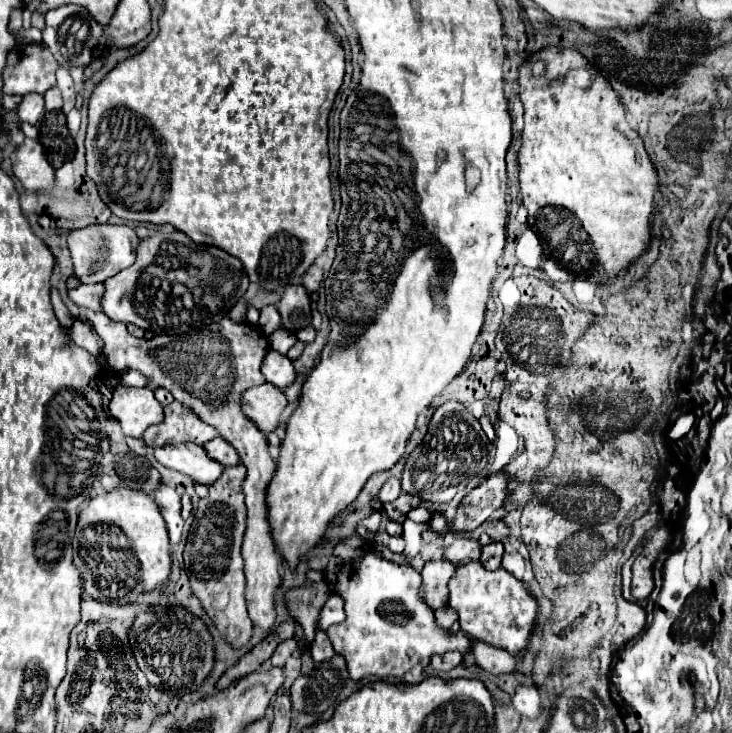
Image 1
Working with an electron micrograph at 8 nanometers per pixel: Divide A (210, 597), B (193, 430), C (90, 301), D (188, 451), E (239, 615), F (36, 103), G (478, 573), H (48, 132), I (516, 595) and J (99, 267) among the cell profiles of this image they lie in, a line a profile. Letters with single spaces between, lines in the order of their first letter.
A E
B
C
D
F
G I
H
J

